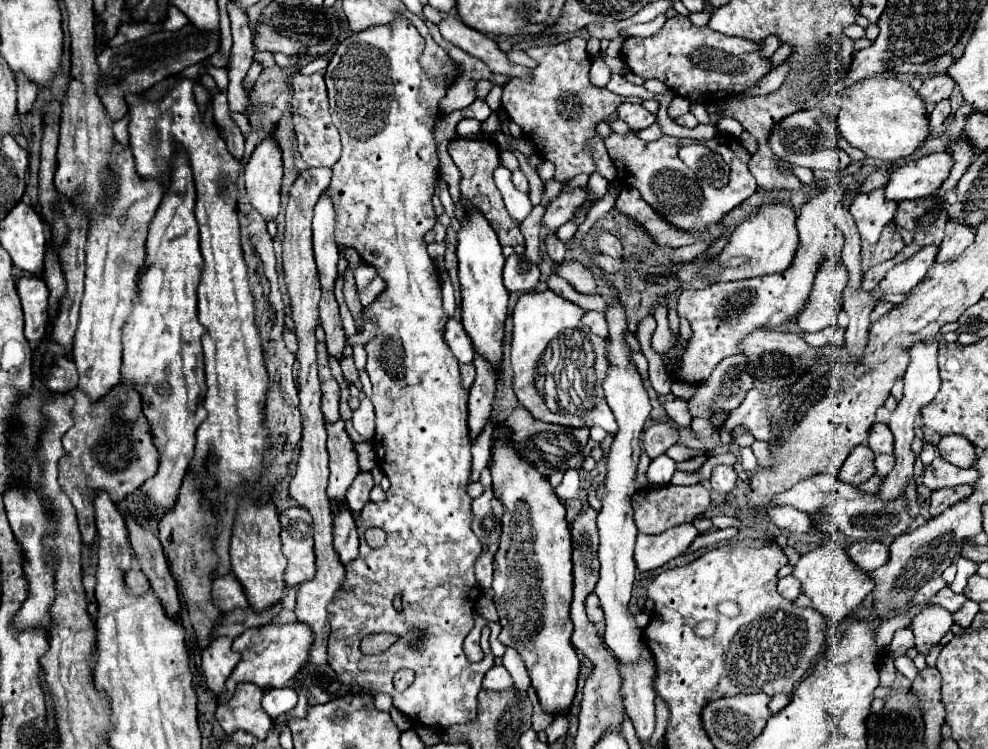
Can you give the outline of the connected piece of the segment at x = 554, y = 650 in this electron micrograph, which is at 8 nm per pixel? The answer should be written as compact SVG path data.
M496 423L492 443L490 471L494 479L494 493L506 507L500 547L494 557L492 581L494 605L502 625L500 641L502 645L514 647L524 659L542 709L550 715L558 715L568 711L572 705L580 669L576 649L570 643L572 545L566 509L548 477L522 459L522 455L514 449L510 427Z

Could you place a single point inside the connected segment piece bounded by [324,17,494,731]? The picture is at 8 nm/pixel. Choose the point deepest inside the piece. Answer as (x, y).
(385, 107)

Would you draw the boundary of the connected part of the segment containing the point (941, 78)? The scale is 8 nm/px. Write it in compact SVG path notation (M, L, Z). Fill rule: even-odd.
M938 75L938 77L928 77L928 79L924 79L924 83L922 83L922 89L920 89L920 97L922 97L922 101L926 103L926 105L934 105L934 103L938 103L938 101L942 101L942 99L948 99L948 97L952 97L952 93L954 93L954 87L956 87L956 83L954 83L954 79L950 77L950 75Z

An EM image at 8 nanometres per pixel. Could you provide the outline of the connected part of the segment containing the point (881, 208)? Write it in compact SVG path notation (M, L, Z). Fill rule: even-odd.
M874 189L858 195L850 205L850 213L854 217L860 237L868 243L876 243L882 227L894 219L896 207L898 203L888 201L884 189Z

